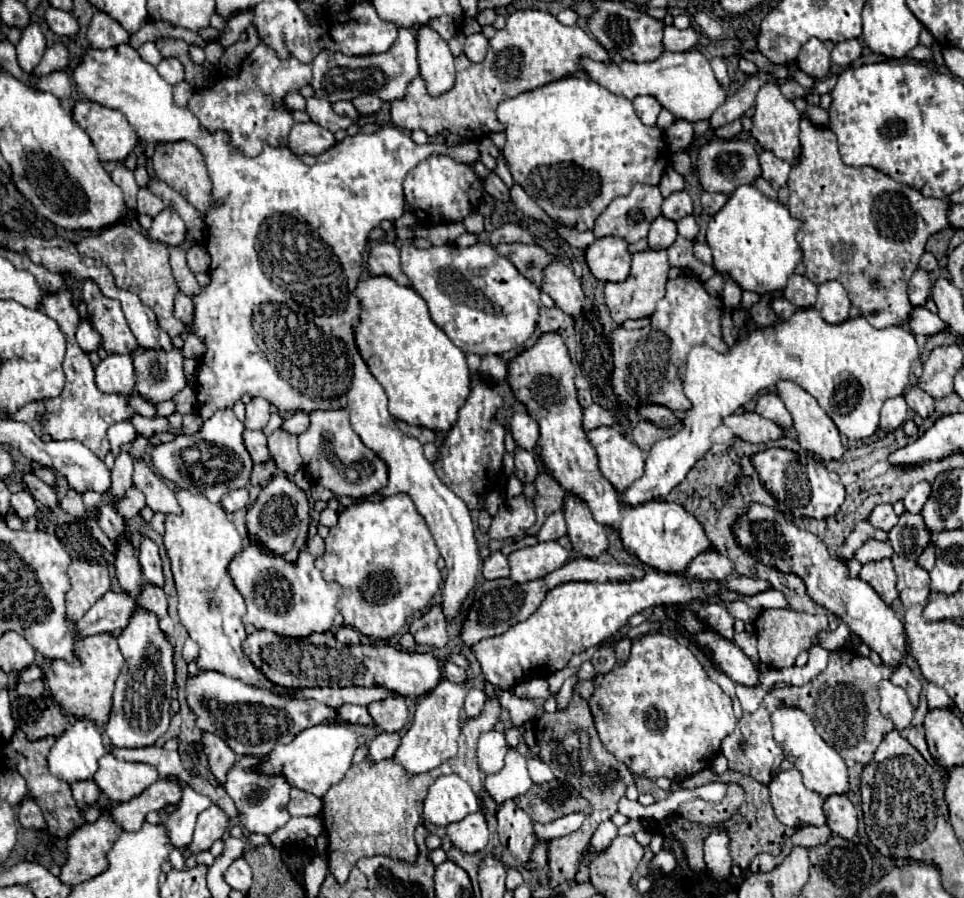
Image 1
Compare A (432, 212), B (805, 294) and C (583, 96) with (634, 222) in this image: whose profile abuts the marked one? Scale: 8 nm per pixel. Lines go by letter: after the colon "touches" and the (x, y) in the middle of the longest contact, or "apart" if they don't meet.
A: apart
B: apart
C: touches (621, 195)

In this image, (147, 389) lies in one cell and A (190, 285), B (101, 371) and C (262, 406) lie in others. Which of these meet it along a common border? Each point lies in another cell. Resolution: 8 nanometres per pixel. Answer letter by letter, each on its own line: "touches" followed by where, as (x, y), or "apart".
A: apart
B: touches (133, 372)
C: apart

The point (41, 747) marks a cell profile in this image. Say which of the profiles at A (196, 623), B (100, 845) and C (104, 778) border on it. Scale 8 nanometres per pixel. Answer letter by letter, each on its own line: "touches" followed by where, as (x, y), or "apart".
A: apart
B: touches (75, 829)
C: apart

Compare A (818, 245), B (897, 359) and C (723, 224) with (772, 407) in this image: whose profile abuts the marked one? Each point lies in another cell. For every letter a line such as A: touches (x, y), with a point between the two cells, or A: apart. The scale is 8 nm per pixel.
A: apart
B: touches (763, 392)
C: apart

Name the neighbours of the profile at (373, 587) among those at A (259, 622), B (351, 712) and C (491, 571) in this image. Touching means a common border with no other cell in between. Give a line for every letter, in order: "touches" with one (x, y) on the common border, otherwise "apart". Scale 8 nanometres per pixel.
A: touches (330, 580)
B: apart
C: apart

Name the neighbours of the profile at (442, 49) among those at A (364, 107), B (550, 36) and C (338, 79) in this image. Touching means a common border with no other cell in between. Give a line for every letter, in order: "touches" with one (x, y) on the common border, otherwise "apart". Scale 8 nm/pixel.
A: apart
B: touches (445, 91)
C: touches (417, 52)

